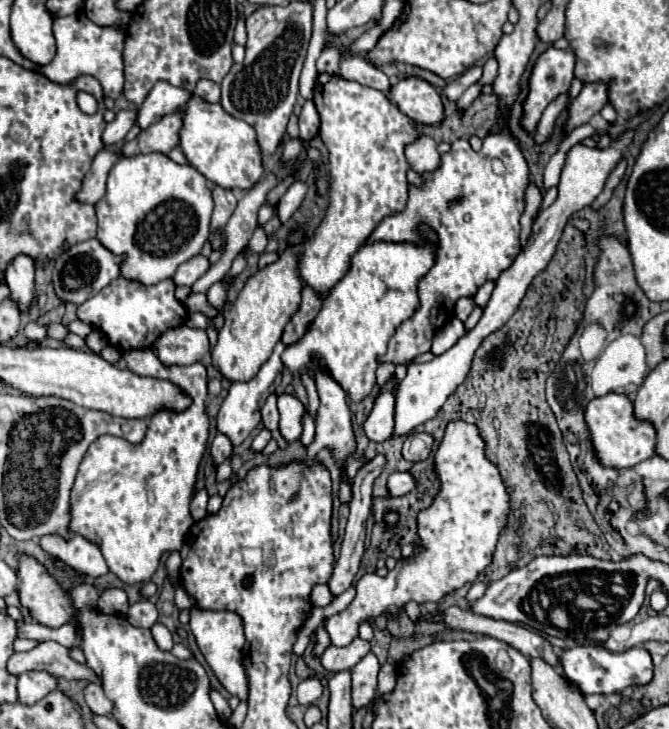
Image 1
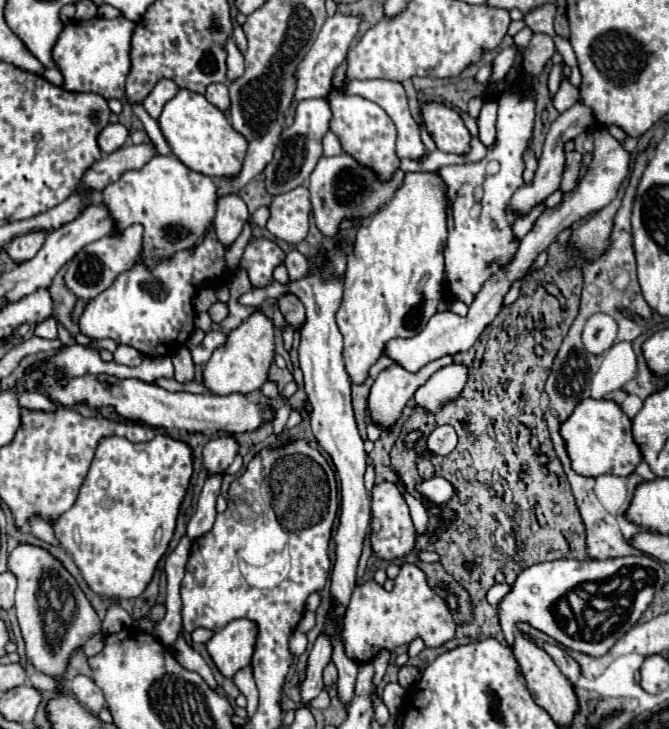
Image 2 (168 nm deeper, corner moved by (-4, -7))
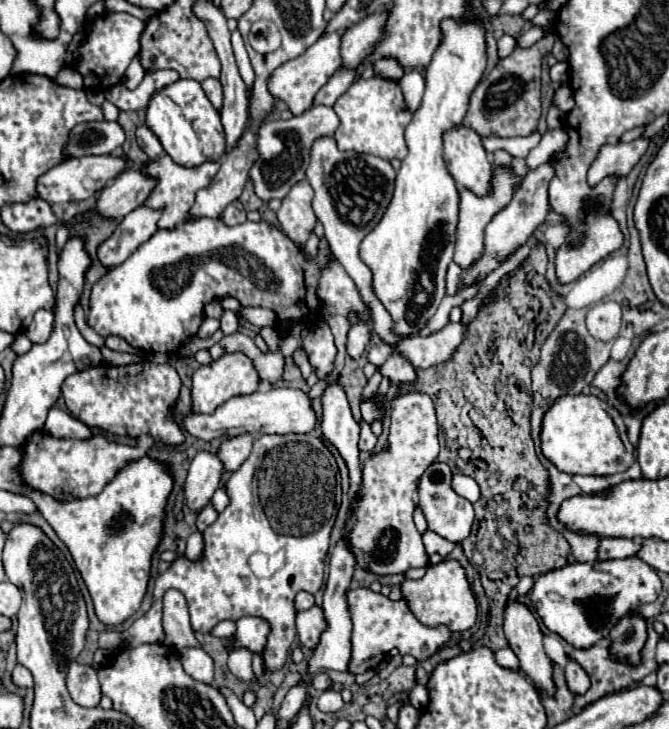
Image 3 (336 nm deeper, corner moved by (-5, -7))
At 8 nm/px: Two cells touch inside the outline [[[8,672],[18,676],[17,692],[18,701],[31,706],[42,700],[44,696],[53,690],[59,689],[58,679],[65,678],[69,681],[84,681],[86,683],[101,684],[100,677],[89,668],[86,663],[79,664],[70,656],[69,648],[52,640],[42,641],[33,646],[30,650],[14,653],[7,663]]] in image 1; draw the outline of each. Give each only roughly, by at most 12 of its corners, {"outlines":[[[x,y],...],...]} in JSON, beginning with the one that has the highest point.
{"outlines":[[[52,640],[14,653],[7,669],[16,676],[47,670],[69,681],[101,684],[86,663]],[[47,670],[18,676],[18,701],[31,706],[53,690],[59,677]]]}

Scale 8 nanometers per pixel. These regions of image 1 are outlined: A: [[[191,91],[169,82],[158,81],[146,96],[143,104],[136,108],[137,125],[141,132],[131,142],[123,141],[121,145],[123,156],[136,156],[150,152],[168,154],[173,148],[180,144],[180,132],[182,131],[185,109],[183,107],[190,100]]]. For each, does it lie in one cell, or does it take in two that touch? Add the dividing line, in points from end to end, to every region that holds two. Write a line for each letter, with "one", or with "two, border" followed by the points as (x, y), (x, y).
A: two, border (182, 109), (175, 109), (141, 130)

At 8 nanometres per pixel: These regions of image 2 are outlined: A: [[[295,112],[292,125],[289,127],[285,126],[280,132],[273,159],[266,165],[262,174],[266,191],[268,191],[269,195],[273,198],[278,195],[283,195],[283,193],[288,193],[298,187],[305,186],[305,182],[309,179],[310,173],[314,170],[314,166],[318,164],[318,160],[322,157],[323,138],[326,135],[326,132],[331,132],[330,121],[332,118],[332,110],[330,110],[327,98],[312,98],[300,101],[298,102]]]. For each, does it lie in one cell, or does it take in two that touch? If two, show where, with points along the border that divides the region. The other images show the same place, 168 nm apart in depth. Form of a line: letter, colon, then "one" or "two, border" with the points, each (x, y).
A: one

